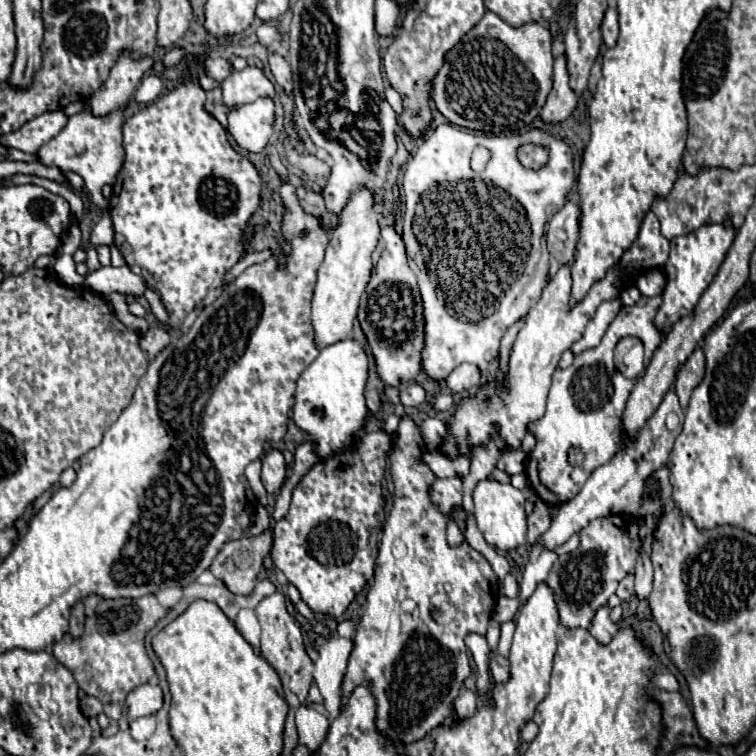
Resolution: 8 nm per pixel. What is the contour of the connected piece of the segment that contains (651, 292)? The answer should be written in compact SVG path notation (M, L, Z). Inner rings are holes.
M652 268L648 272L644 272L644 276L638 278L636 282L636 288L640 290L642 296L660 296L662 290L664 290L664 274L660 268Z

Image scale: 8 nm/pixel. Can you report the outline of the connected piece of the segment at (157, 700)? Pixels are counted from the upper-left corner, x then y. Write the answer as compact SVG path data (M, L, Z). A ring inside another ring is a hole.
M142 684L134 688L126 698L130 720L156 714L162 708L162 690L158 684Z

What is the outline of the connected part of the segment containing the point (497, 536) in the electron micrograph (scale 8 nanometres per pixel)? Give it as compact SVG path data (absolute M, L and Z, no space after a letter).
M482 480L474 488L474 516L478 530L486 538L488 544L496 546L502 552L518 548L526 544L526 512L524 502L533 499L533 490L519 490L512 484L500 484L496 480Z

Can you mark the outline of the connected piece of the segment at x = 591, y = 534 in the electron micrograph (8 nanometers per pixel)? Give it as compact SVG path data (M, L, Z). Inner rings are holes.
M606 516L592 520L586 528L582 528L580 546L570 554L558 556L546 580L548 586L556 592L562 626L590 628L596 608L608 602L608 598L616 592L618 582L628 572L634 572L638 552L640 552L638 526L632 520L626 520L622 516Z

